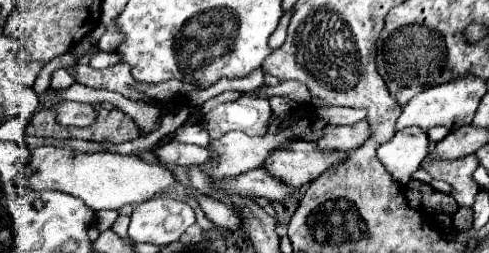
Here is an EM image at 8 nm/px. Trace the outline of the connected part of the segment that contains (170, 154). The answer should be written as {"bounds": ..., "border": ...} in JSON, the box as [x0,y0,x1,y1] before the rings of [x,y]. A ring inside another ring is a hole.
{"bounds":[153,141,211,167],"border":[[[175,141],[157,145],[157,147],[153,147],[153,151],[155,151],[155,155],[159,159],[163,159],[163,161],[167,161],[171,165],[183,165],[183,167],[203,165],[211,157],[209,149],[205,149],[205,147],[185,145],[185,143],[175,143]]]}

